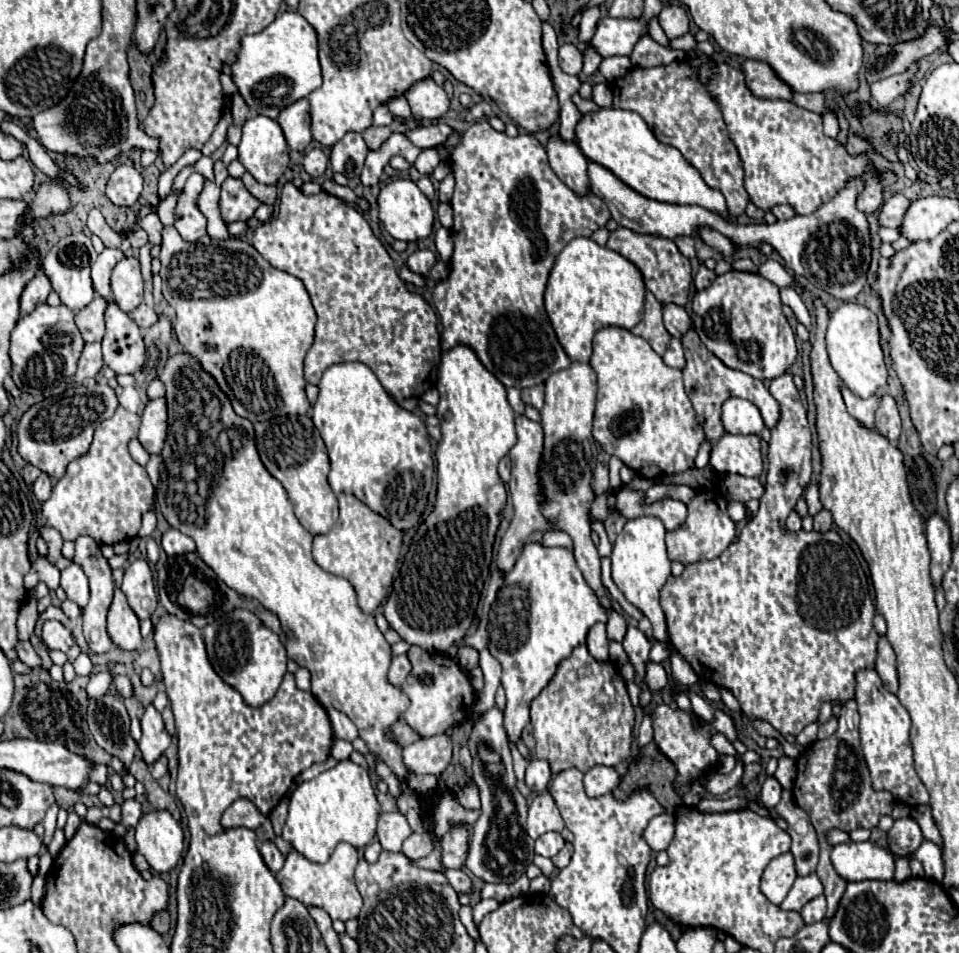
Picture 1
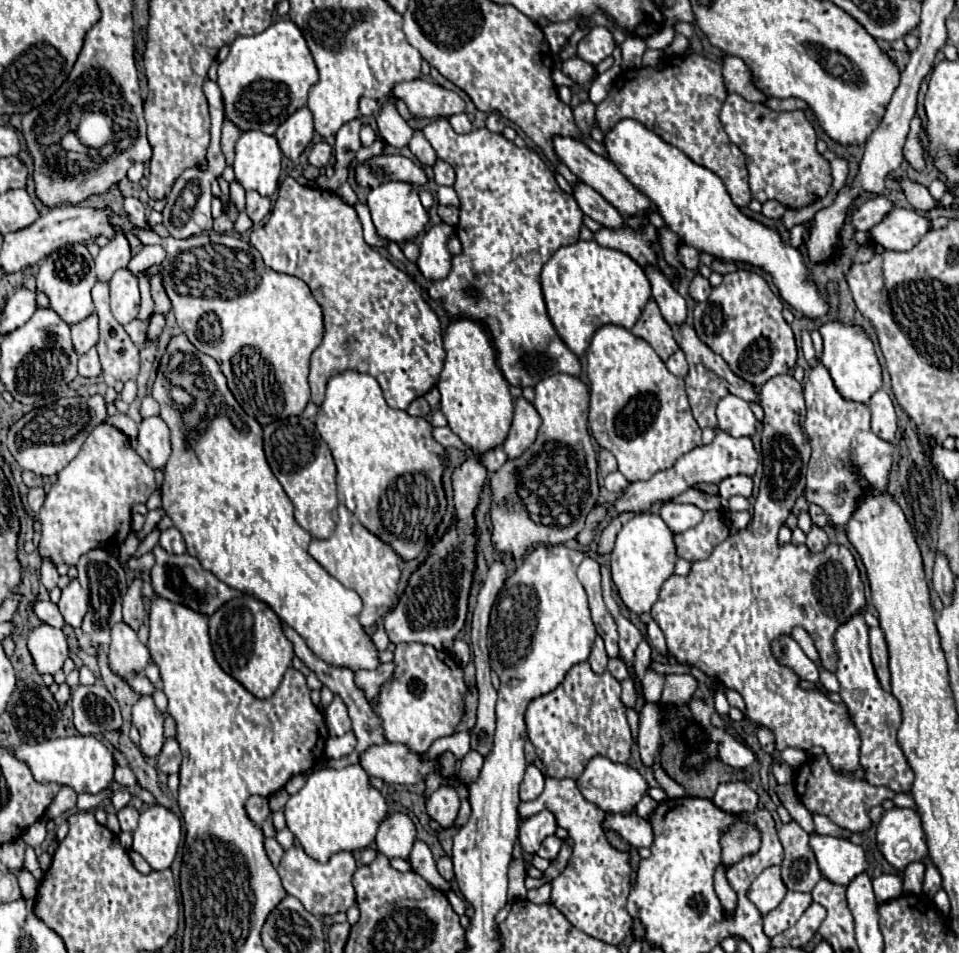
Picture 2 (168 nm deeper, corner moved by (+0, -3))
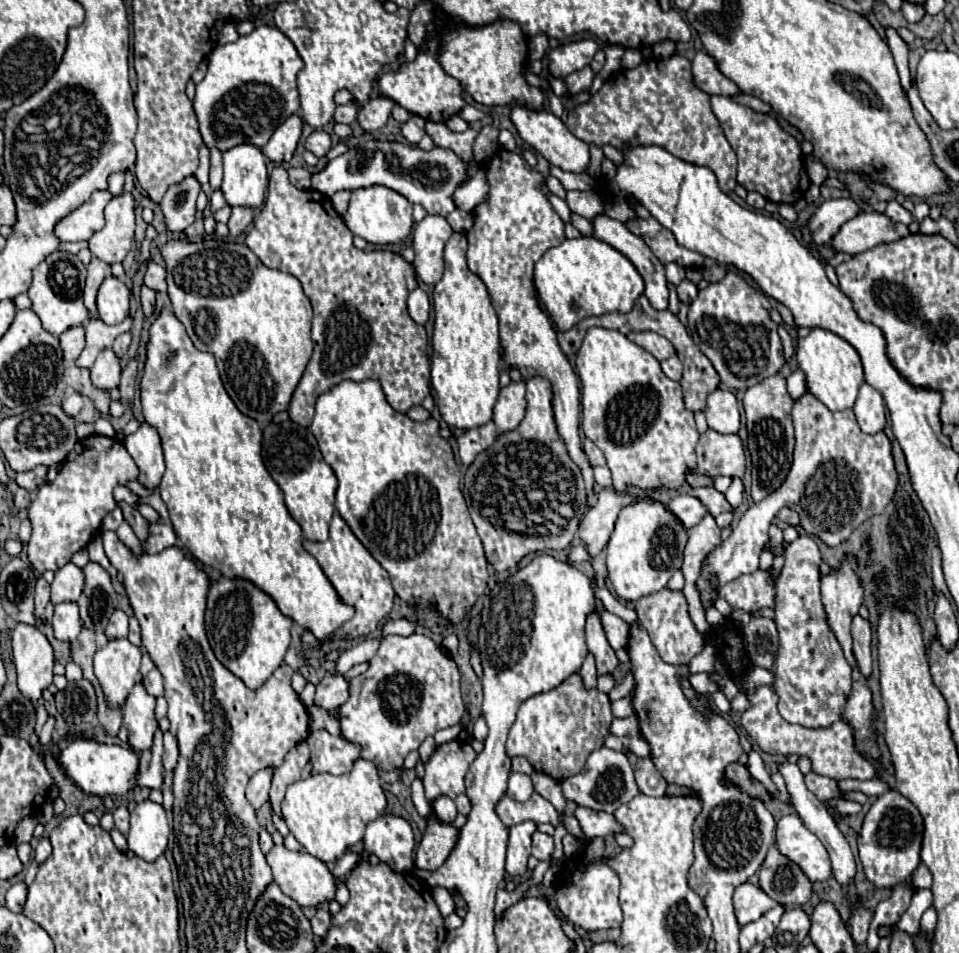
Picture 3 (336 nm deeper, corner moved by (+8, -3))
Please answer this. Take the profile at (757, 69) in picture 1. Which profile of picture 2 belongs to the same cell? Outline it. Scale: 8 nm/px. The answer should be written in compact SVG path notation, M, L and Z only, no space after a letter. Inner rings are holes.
M723 56L721 58L721 70L725 88L729 94L739 94L749 102L763 102L767 96L753 86L753 78L745 62L737 56Z

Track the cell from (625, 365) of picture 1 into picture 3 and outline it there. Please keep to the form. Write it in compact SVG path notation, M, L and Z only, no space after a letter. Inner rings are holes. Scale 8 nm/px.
M591 328L577 352L575 370L581 380L581 428L589 440L593 440L605 454L607 466L613 474L615 490L627 488L681 488L685 484L685 470L695 466L695 444L699 432L695 428L693 414L685 410L679 382L669 380L659 362L641 346L631 342L625 334L609 328Z

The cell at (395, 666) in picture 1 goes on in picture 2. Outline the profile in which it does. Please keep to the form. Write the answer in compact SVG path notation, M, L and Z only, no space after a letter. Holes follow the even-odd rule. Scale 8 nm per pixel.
M393 662L379 664L375 670L355 670L355 686L365 694L367 700L375 698L379 694L379 686L391 678L391 670L395 668Z

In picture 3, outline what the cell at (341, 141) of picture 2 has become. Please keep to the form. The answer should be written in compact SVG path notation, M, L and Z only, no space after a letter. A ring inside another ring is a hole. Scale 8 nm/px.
M353 102L345 104L345 106L337 106L333 118L337 124L351 124L357 118L357 106Z

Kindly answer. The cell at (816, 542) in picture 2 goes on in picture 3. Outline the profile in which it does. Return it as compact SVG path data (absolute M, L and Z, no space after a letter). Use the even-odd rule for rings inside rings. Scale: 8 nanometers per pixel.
M803 534L787 546L785 566L777 580L775 624L779 630L779 654L773 682L779 694L779 712L787 722L809 728L829 726L843 718L843 704L851 692L851 666L827 626L819 594L821 554L813 536Z

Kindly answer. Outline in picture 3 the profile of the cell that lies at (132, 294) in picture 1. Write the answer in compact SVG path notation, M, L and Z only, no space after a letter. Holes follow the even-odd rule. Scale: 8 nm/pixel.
M107 274L99 288L97 310L105 324L119 324L129 314L129 288L113 274Z

